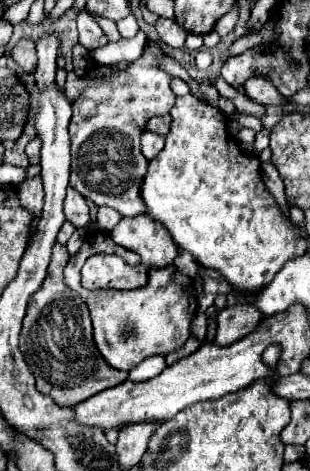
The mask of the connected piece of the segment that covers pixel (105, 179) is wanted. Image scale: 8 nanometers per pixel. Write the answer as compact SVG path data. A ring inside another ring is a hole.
M150 43L150 47L148 47L148 49L144 49L144 55L142 55L138 61L132 61L132 63L130 63L130 67L128 67L126 71L114 73L114 77L112 77L110 81L104 81L104 79L92 77L92 85L90 85L90 87L88 87L88 89L80 95L80 99L76 99L76 103L72 103L72 119L70 119L70 139L72 139L72 173L70 173L70 187L74 187L74 189L76 189L76 191L84 197L84 199L88 199L88 201L96 203L98 207L100 207L100 205L108 205L108 207L116 209L122 217L136 217L136 215L142 215L142 213L146 211L144 201L142 201L142 197L140 197L140 185L142 185L144 175L146 175L146 171L148 171L148 161L146 161L146 157L144 157L144 155L142 155L142 151L140 151L140 135L142 135L142 131L146 129L146 123L148 123L148 119L150 119L150 117L154 117L154 115L168 115L168 113L170 113L170 109L172 109L172 107L174 107L174 103L176 103L176 95L174 95L174 93L172 93L172 89L170 89L170 75L158 67L162 57L164 57L162 49L160 49L156 43Z

